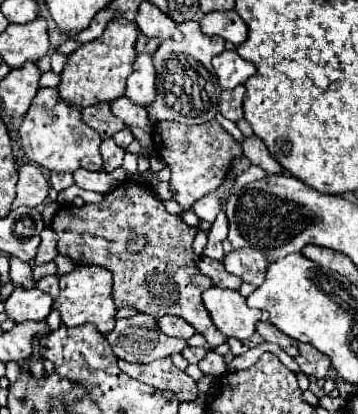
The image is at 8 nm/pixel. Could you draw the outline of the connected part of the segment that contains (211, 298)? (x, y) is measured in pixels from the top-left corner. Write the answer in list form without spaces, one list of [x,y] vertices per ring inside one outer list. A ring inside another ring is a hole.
[[[209,288],[201,294],[201,300],[213,324],[225,336],[249,340],[255,334],[255,324],[261,318],[261,310],[249,308],[245,298],[237,290]]]

